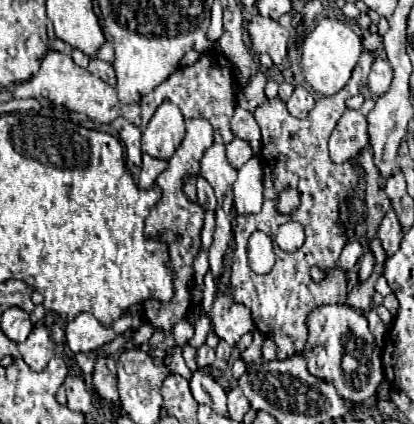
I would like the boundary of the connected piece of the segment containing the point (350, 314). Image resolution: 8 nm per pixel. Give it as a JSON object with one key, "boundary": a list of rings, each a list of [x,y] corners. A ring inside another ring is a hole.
{"boundary":[[[324,305],[308,315],[308,329],[310,335],[302,355],[312,375],[332,381],[338,395],[354,403],[364,403],[370,395],[376,393],[376,387],[384,379],[384,371],[380,361],[380,349],[368,329],[364,313],[356,311],[350,305]],[[346,355],[352,357],[352,373],[342,369],[342,357]]]}

